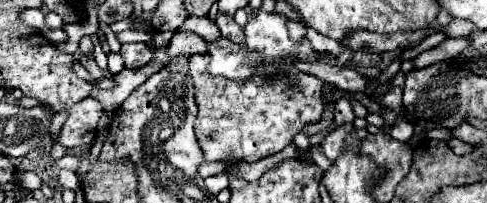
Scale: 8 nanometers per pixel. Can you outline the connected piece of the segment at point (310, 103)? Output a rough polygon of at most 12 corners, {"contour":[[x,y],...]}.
{"contour":[[189,57],[205,161],[253,163],[323,115],[323,81],[301,91],[227,81]]}

